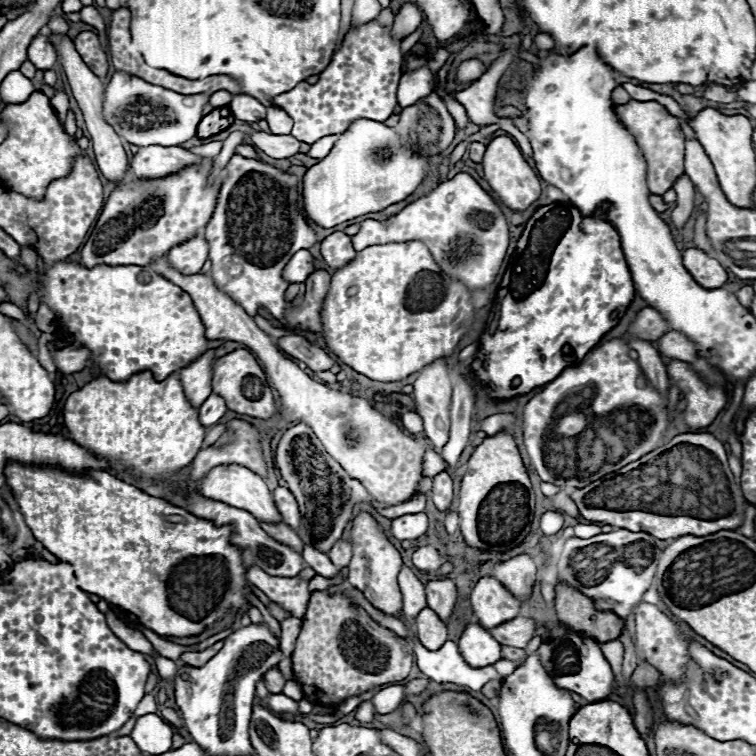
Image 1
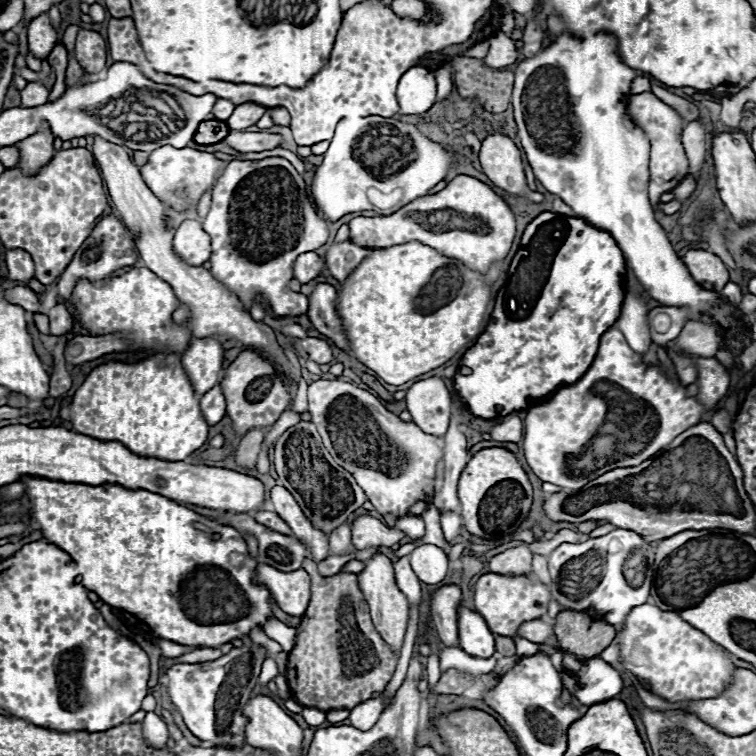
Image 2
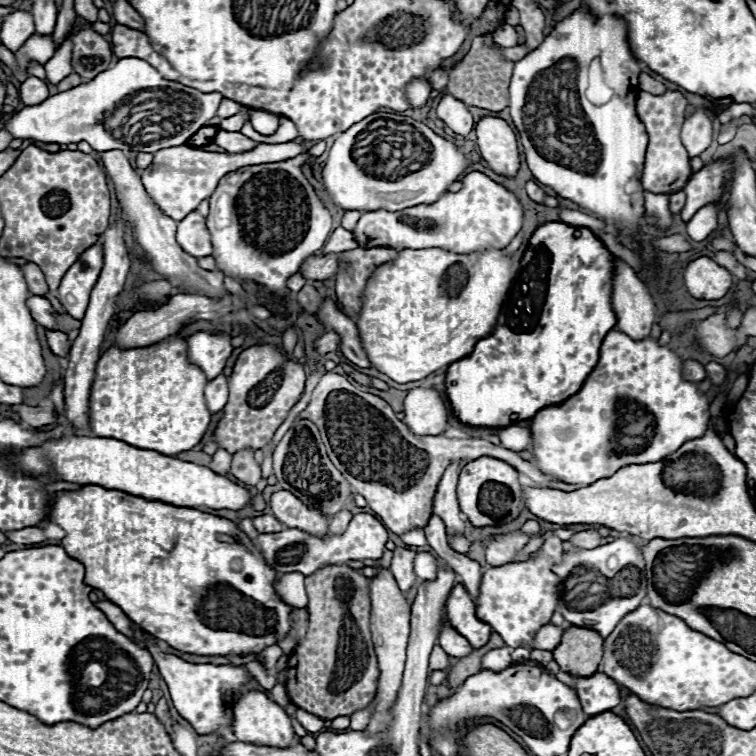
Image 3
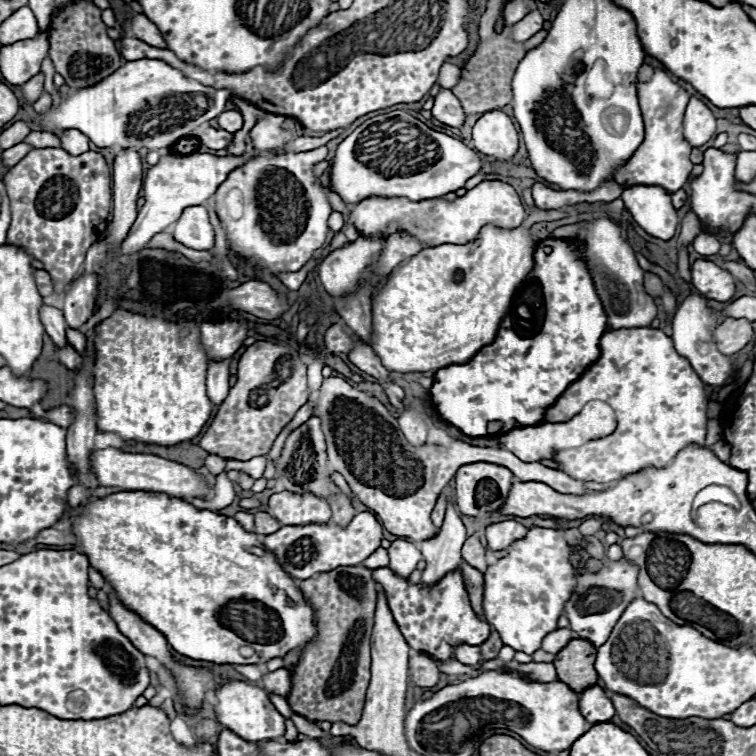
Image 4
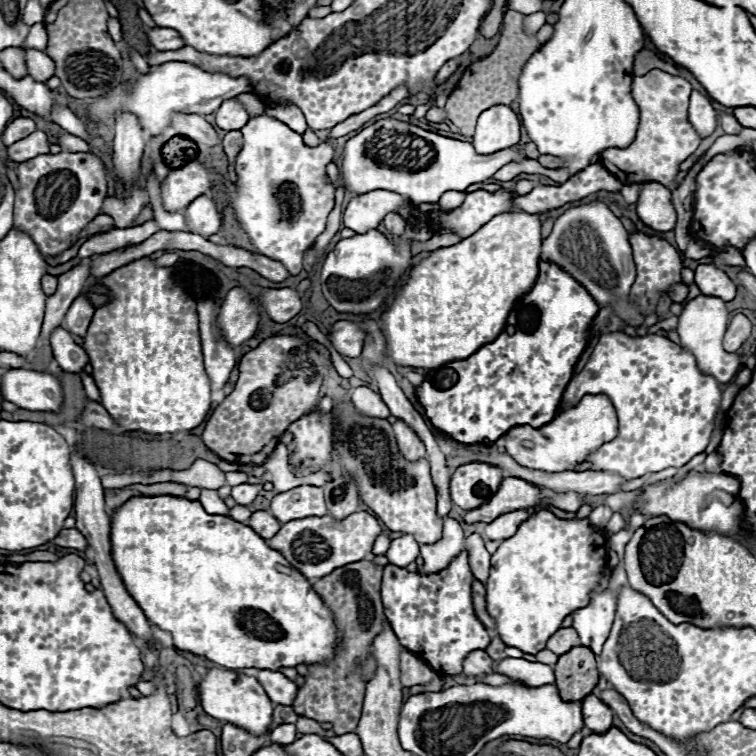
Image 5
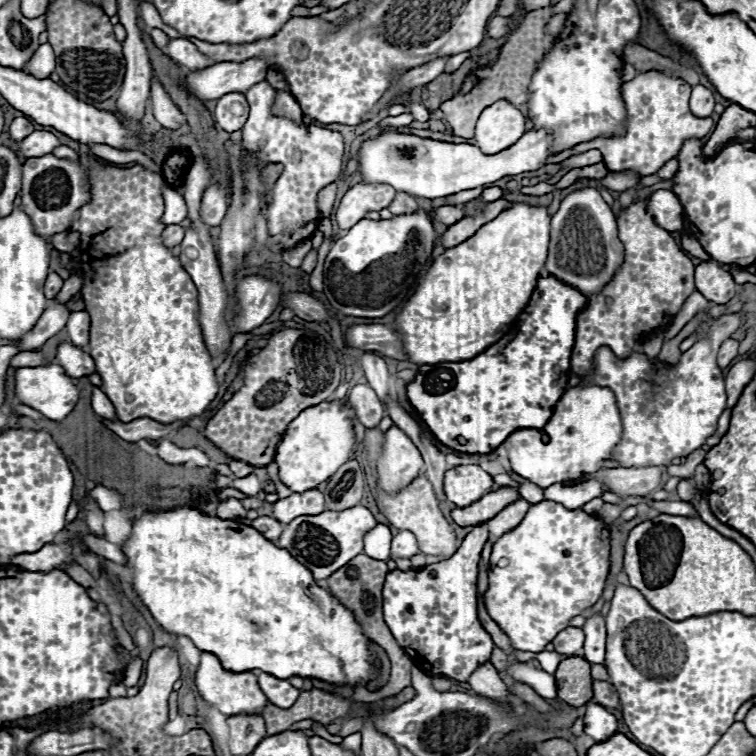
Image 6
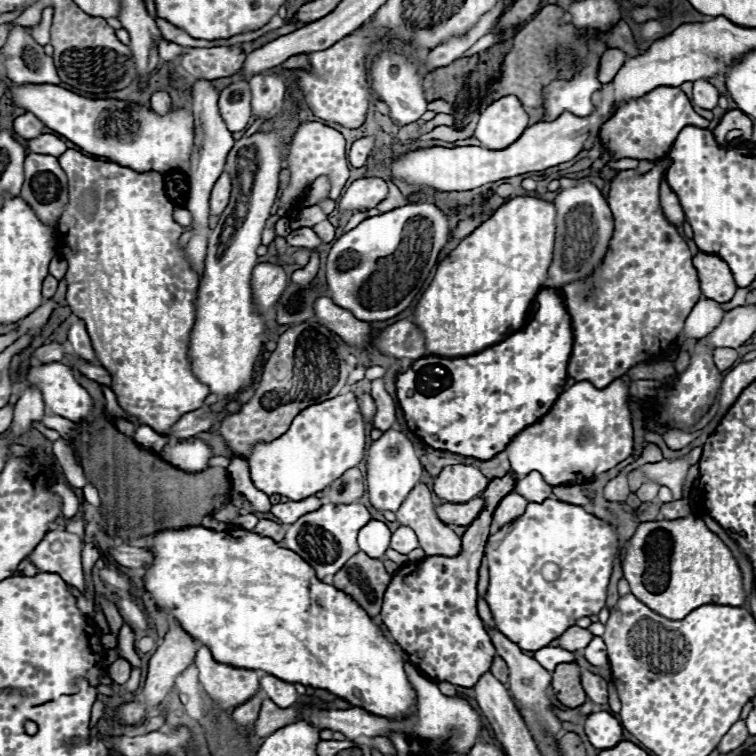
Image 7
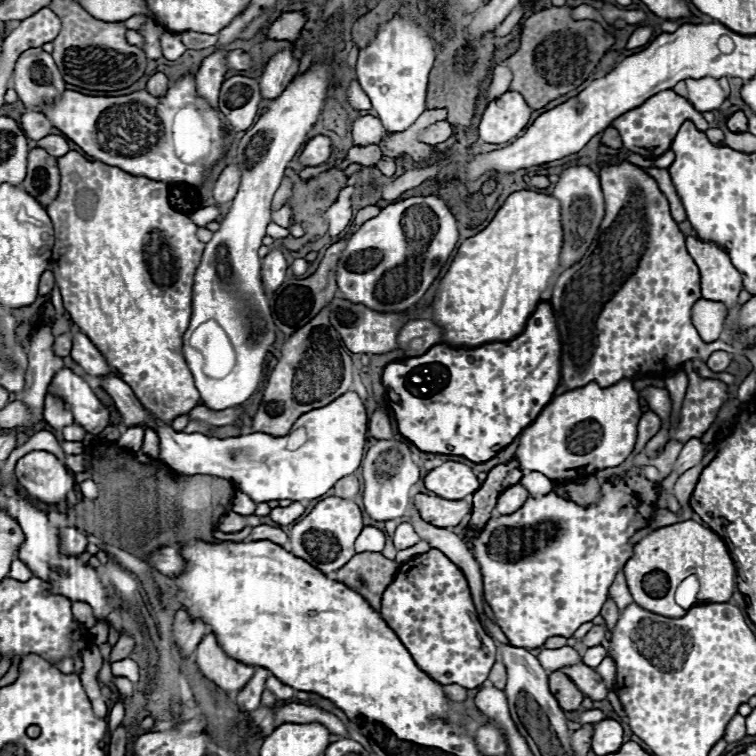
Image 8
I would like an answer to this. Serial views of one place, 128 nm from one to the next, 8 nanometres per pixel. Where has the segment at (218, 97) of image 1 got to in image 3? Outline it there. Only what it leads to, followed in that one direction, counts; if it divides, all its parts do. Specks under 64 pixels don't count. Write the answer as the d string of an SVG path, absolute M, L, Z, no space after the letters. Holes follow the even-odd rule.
M224 98L224 100L220 102L218 116L220 116L220 118L230 118L230 116L238 114L240 110L242 110L242 104L238 104L238 102L234 102L234 100L228 100L228 98Z

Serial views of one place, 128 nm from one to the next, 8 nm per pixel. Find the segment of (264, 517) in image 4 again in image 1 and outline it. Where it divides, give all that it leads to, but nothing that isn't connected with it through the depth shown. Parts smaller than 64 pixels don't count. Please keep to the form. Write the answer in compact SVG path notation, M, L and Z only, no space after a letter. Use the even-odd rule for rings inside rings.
M260 522L260 526L272 536L276 538L278 542L284 542L286 546L292 546L294 550L300 550L302 552L302 540L298 538L298 534L286 526L284 522Z

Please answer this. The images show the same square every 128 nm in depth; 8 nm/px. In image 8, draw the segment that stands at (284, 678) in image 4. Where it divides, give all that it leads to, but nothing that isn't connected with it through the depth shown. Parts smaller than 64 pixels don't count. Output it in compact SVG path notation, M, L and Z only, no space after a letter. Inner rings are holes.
M272 676L266 680L266 688L272 690L272 694L278 700L290 700L294 696L294 692L296 692L296 690L292 690L292 686L284 686L278 678L272 678Z

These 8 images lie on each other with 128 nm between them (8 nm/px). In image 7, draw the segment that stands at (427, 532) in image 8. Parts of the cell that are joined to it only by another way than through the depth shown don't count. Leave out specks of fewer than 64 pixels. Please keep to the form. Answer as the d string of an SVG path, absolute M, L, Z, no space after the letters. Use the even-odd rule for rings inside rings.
M418 484L396 512L396 520L402 526L410 526L420 540L420 548L426 556L458 556L462 552L460 536L450 530L434 512L428 486Z

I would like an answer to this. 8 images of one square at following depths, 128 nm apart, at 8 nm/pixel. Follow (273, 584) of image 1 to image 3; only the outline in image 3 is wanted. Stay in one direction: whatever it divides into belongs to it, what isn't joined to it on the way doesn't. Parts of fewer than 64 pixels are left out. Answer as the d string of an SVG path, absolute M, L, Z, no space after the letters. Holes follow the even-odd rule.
M300 572L282 574L280 582L276 582L276 590L282 600L292 608L306 608L306 590L304 590L304 576Z

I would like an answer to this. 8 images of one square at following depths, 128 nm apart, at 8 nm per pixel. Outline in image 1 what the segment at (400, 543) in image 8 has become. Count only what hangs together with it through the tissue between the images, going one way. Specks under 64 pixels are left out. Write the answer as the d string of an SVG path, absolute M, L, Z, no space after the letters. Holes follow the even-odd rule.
M402 566L400 574L398 574L398 584L400 584L402 596L404 596L404 608L402 608L404 620L406 620L408 624L414 624L418 612L420 612L422 608L426 608L424 584L416 578L416 574L414 574L408 566Z

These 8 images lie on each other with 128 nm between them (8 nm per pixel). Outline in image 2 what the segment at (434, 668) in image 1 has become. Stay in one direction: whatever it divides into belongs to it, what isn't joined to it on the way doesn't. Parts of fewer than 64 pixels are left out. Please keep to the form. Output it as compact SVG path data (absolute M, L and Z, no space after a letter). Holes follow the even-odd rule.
M446 646L442 650L442 664L440 664L440 670L446 672L448 668L456 668L456 670L462 670L462 672L468 672L468 674L490 674L496 670L496 662L498 662L498 654L490 656L490 658L474 658L470 654L466 654L464 650L460 648L450 648Z

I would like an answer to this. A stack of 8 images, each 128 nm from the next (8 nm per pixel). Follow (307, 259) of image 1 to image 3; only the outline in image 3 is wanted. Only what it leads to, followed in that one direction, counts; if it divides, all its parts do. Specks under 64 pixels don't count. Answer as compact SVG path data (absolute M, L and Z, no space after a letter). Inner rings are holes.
M340 254L312 256L312 258L308 258L308 262L304 262L300 272L304 274L304 278L310 278L310 280L330 280L330 278L336 278L340 262L342 262L340 258L342 258Z

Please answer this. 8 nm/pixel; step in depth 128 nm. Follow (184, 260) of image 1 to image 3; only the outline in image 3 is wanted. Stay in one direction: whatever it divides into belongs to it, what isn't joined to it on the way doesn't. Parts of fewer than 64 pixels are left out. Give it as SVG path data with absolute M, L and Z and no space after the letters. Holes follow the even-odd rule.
M198 210L190 212L186 218L178 222L176 240L194 258L212 254L212 236L206 228L206 218Z

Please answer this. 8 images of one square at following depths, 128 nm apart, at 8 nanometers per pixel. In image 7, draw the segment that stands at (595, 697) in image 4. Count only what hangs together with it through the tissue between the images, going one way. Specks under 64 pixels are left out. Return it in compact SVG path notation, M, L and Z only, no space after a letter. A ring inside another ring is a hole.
M594 712L594 714L590 714L586 724L584 724L584 728L586 728L588 740L598 750L614 748L618 742L622 742L622 726L608 712Z

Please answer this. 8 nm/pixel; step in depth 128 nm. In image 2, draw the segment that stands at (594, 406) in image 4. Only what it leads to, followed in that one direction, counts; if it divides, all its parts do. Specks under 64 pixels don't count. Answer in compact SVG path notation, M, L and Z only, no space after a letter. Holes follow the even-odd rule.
M508 416L502 418L494 428L492 428L492 438L498 442L514 442L518 444L522 438L522 422L518 416Z

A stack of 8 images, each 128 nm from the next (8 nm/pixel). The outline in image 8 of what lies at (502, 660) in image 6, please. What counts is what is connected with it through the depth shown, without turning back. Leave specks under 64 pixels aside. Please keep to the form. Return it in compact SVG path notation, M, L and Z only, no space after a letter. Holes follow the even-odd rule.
M496 662L494 668L490 670L490 682L498 690L502 690L506 686L506 670L504 670L504 664L502 662Z

